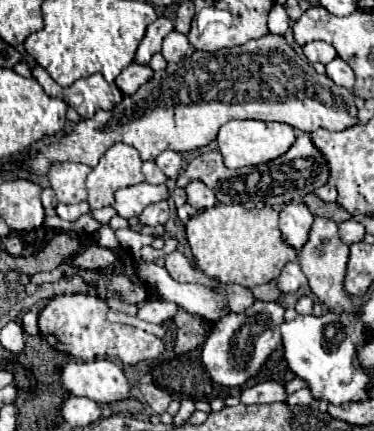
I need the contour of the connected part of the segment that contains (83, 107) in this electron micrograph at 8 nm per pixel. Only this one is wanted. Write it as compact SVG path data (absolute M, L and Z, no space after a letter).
M41 66L33 68L33 78L43 86L49 96L61 98L63 102L73 106L81 118L93 118L97 110L113 110L125 96L115 84L109 84L101 74L77 80L69 88L63 88L53 82L53 78Z

